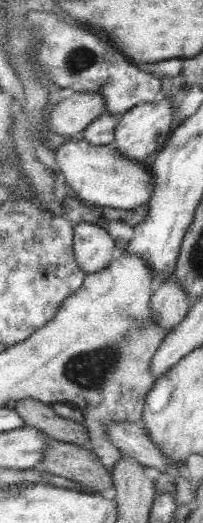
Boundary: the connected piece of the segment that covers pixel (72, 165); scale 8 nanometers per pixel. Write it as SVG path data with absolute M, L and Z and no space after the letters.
M102 113L84 128L83 139L58 146L55 154L55 169L66 184L85 203L116 210L132 210L146 205L152 194L152 173L149 161L133 161L118 153L111 145L118 116Z

